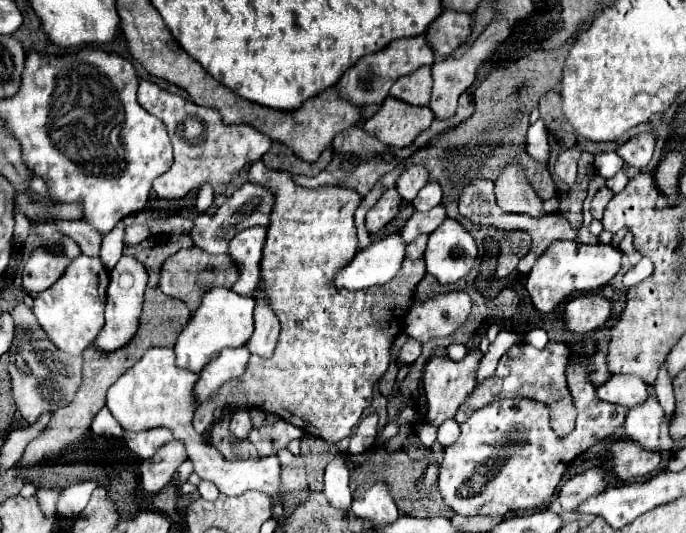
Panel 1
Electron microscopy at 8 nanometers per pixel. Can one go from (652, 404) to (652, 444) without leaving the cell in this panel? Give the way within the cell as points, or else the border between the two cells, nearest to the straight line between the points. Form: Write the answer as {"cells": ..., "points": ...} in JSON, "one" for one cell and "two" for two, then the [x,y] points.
{"cells":"one","points":[[647,424]]}

